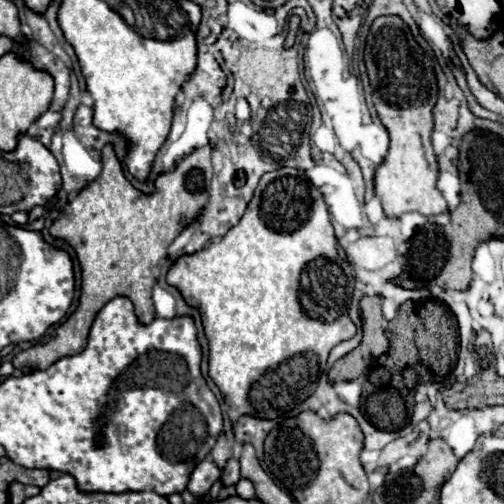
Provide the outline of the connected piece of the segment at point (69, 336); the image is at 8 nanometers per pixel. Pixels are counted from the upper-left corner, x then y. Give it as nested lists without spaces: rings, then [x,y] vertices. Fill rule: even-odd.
[[[112,145],[102,149],[102,173],[96,181],[84,187],[74,201],[68,203],[64,215],[58,217],[50,235],[66,241],[76,251],[82,269],[82,291],[78,309],[58,327],[56,337],[50,343],[38,343],[26,351],[20,351],[12,365],[30,373],[30,369],[46,369],[64,355],[76,355],[84,349],[84,341],[92,327],[96,313],[114,297],[126,295],[134,307],[140,323],[154,321],[154,267],[166,257],[170,243],[182,233],[182,229],[200,219],[212,183],[212,147],[200,147],[192,151],[178,167],[158,177],[154,195],[140,195],[138,189],[124,177],[122,165],[114,155]]]

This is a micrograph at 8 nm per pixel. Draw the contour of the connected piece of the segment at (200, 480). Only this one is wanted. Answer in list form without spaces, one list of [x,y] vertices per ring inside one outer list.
[[[206,459],[206,461],[196,465],[196,471],[192,471],[190,481],[188,481],[188,491],[194,497],[204,497],[204,495],[208,495],[210,487],[218,479],[220,479],[220,469],[210,459]]]

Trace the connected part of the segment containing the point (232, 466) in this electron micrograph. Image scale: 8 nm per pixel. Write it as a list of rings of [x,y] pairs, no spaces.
[[[230,459],[222,471],[222,485],[236,485],[240,481],[240,463],[236,459]]]

